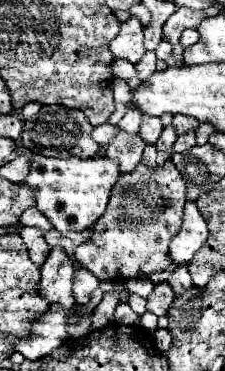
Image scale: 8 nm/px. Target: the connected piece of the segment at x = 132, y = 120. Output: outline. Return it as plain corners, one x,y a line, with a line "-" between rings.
128,109
126,115
120,119
118,127
126,133
138,133
138,127
140,127
140,121
142,121
142,113
138,109

